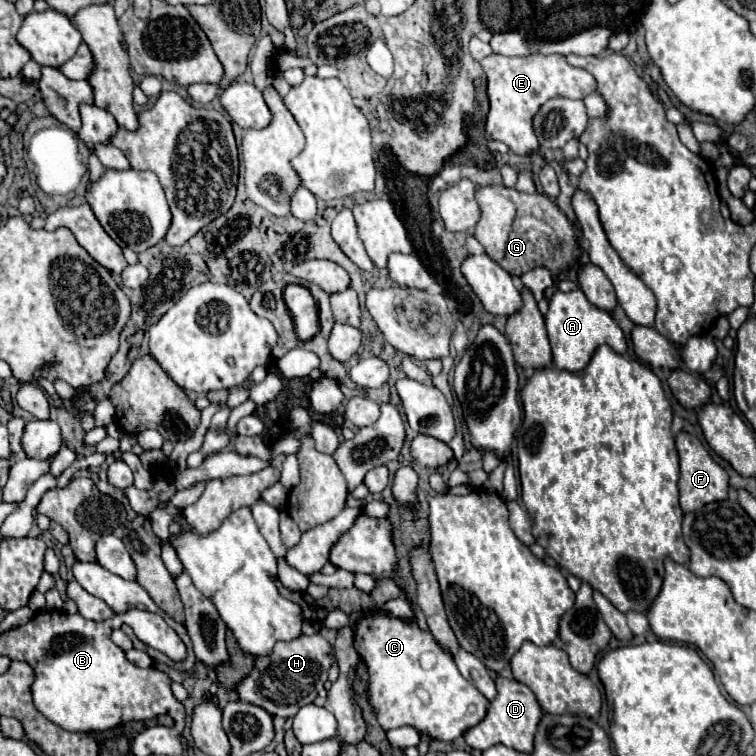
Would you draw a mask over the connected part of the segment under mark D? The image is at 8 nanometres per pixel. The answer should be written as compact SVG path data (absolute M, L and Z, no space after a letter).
M498 677L496 679L496 689L498 689L498 697L490 703L486 717L472 729L468 729L464 733L466 743L472 749L478 751L486 751L492 745L506 745L512 747L516 751L522 753L532 753L534 751L534 737L536 737L536 727L542 719L542 707L536 699L536 695L522 683L514 681L514 679L504 679Z

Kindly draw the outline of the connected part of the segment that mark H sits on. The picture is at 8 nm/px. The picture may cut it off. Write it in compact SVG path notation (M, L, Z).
M320 633L300 635L300 639L276 643L272 655L256 659L252 673L238 683L236 691L242 701L258 705L266 709L270 715L280 715L284 719L294 717L304 705L316 699L318 691L328 681L328 669L332 667L332 663L332 647Z

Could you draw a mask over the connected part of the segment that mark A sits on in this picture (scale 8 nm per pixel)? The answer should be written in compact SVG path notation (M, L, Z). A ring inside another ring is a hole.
M574 289L568 293L562 293L562 291L554 293L548 315L546 315L546 329L548 329L548 339L552 345L554 365L558 369L572 371L572 373L582 371L588 365L588 361L592 359L600 343L610 345L616 353L626 353L628 349L626 337L622 329L618 327L618 323L612 319L612 315L592 305L582 293L582 289Z

